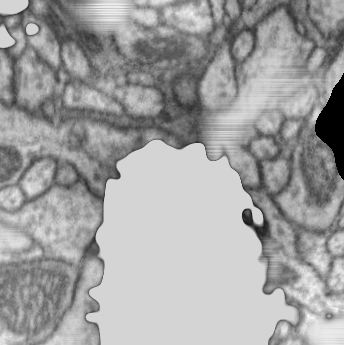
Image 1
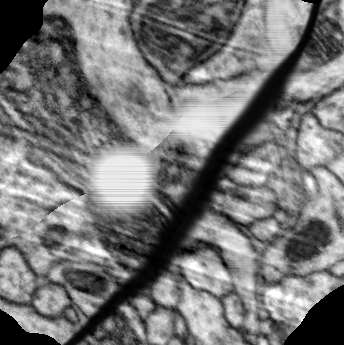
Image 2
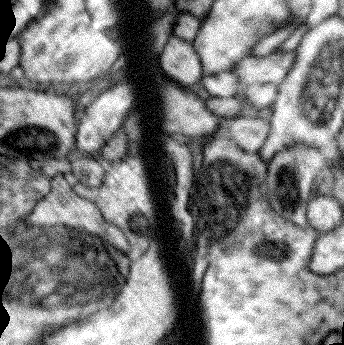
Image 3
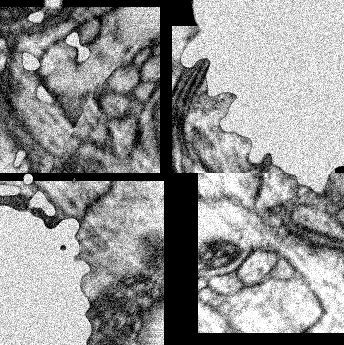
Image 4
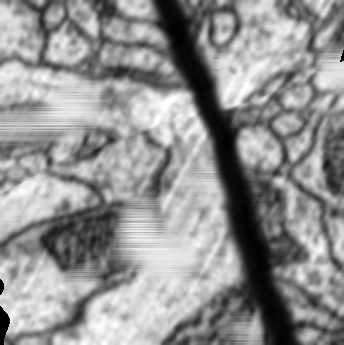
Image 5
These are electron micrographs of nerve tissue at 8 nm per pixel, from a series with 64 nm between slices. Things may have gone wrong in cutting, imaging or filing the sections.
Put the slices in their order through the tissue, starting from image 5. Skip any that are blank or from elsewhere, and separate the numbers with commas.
5, 1, 4, 2, 3

